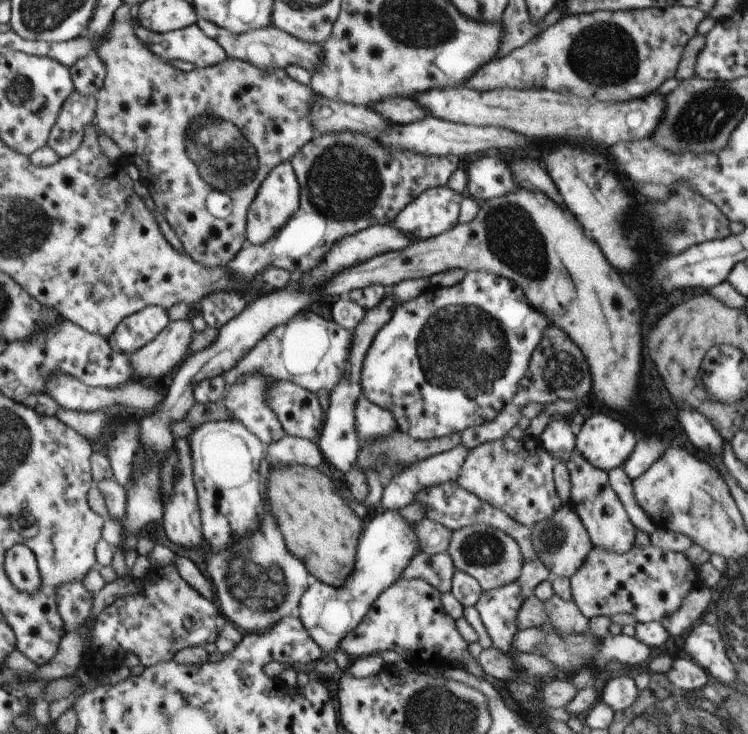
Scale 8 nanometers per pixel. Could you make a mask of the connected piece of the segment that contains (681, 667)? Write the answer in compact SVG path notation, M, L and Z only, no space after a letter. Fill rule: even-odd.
M686 658L673 660L672 668L666 676L683 691L702 689L710 682L709 674L696 661Z

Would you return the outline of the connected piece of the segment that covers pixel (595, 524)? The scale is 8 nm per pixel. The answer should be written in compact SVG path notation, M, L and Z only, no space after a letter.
M576 449L572 451L566 463L571 480L571 497L569 505L580 517L588 531L594 547L626 554L635 546L637 529L632 524L621 498L614 492L609 483L609 474L592 466Z

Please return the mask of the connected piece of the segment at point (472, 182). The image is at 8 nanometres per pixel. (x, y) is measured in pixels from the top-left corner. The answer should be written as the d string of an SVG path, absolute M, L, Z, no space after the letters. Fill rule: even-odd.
M480 155L477 161L468 166L467 194L479 203L508 194L514 190L512 172L506 162L498 158Z

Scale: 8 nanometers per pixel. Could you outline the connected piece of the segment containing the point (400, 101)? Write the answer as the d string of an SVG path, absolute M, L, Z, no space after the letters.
M386 97L371 106L390 125L405 125L423 119L426 114L410 97Z

